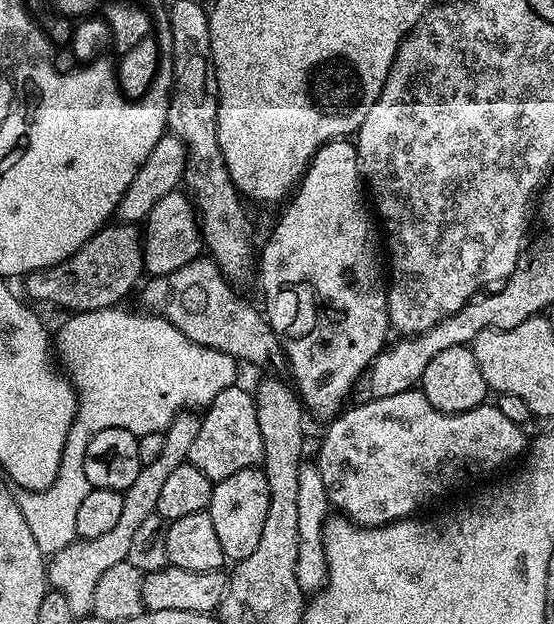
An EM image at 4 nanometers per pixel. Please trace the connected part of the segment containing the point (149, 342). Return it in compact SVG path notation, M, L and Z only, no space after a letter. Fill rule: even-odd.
M124 308L75 311L52 339L57 362L78 392L78 412L66 438L56 481L46 491L19 490L16 495L28 530L47 557L78 538L76 513L91 490L84 477L84 453L93 435L104 429L128 429L136 436L165 432L183 409L209 407L216 393L235 386L237 380L239 360L196 345L159 315Z

